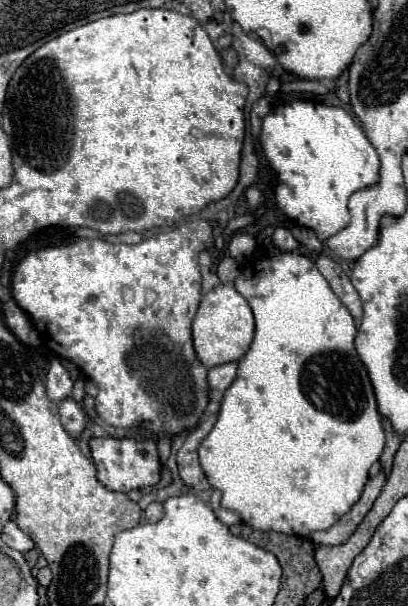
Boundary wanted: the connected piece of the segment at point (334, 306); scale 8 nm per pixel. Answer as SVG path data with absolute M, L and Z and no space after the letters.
M293 252L263 258L263 260L257 260L249 266L245 266L243 272L239 274L239 278L235 280L235 288L247 298L247 302L255 314L255 338L253 338L249 352L239 362L239 372L237 372L235 382L227 388L227 392L223 396L219 418L217 418L213 430L199 446L201 468L205 470L211 486L219 488L223 492L221 506L241 514L243 522L255 530L275 530L275 532L283 532L283 534L307 536L315 530L331 528L343 514L349 512L349 508L357 502L357 496L361 496L361 488L367 482L369 468L379 460L383 446L385 446L385 432L383 432L381 416L377 412L373 386L371 386L367 370L365 370L363 362L359 360L359 354L355 352L355 346L353 346L353 340L357 334L353 316L341 304L341 300L333 294L329 282L317 270L317 266L309 258L305 258L301 254L293 254Z

